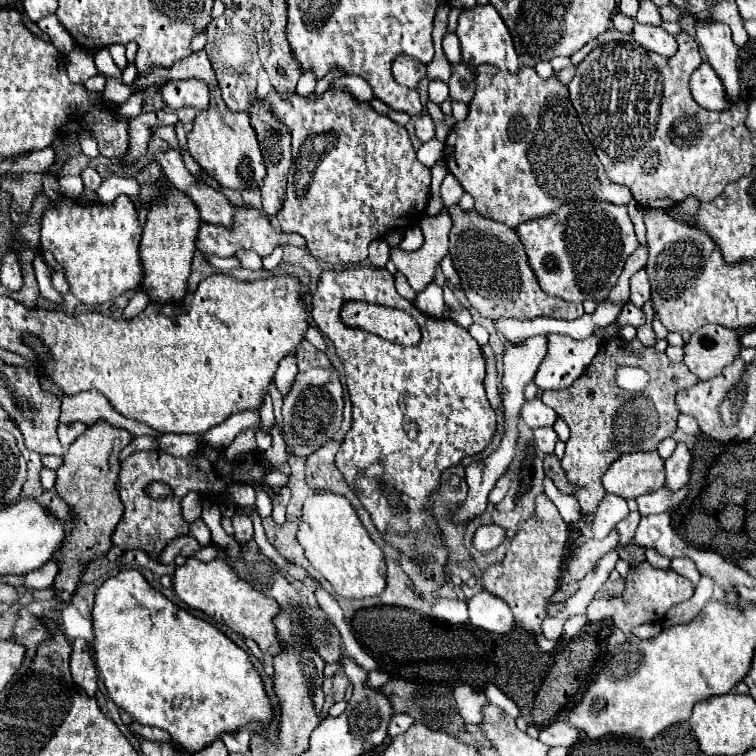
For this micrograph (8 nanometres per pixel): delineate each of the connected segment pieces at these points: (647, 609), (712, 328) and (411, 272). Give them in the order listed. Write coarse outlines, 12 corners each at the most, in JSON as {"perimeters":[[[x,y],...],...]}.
{"perimeters":[[[648,562],[626,576],[624,594],[594,598],[588,622],[612,618],[630,634],[694,594],[672,568]],[[706,324],[684,344],[684,364],[700,380],[740,354],[740,336]],[[444,208],[422,216],[416,252],[392,246],[392,262],[422,292],[448,254],[452,220]]]}

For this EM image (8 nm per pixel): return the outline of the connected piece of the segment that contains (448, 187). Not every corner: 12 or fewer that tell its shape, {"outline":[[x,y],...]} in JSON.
{"outline":[[449,173],[442,182],[445,207],[458,205],[464,190]]}

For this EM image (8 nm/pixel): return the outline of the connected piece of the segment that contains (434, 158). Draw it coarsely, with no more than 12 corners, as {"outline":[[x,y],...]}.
{"outline":[[436,138],[418,148],[418,160],[432,168],[444,156]]}

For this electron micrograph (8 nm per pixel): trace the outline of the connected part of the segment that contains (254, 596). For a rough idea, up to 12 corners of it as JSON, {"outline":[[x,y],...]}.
{"outline":[[190,558],[172,576],[194,610],[280,652],[276,600],[226,560]]}

